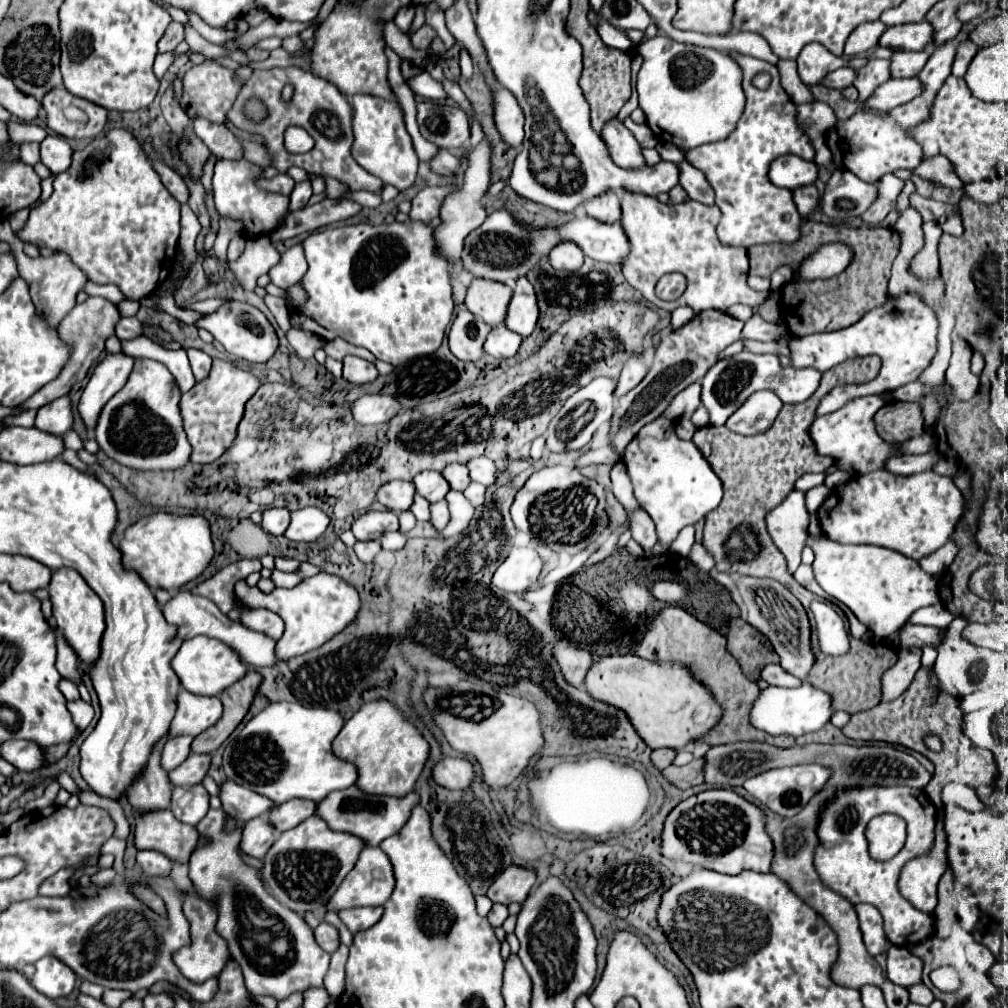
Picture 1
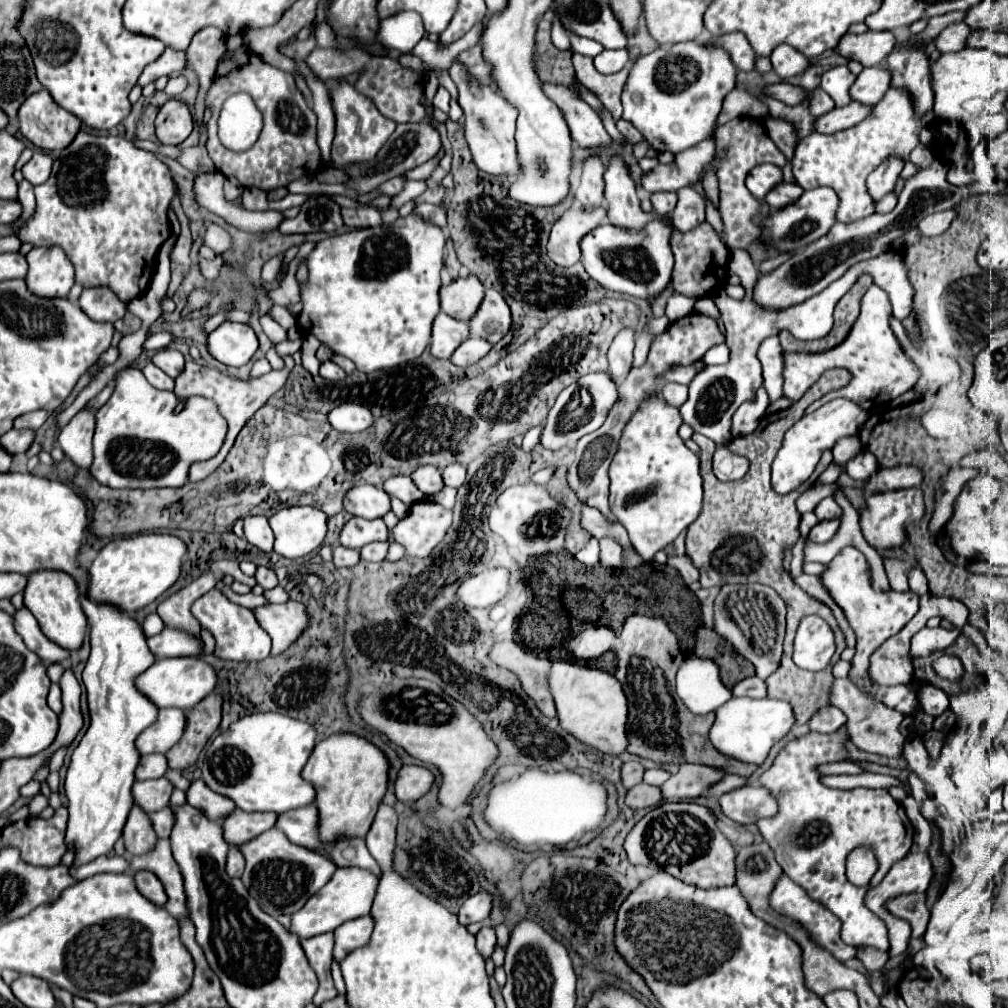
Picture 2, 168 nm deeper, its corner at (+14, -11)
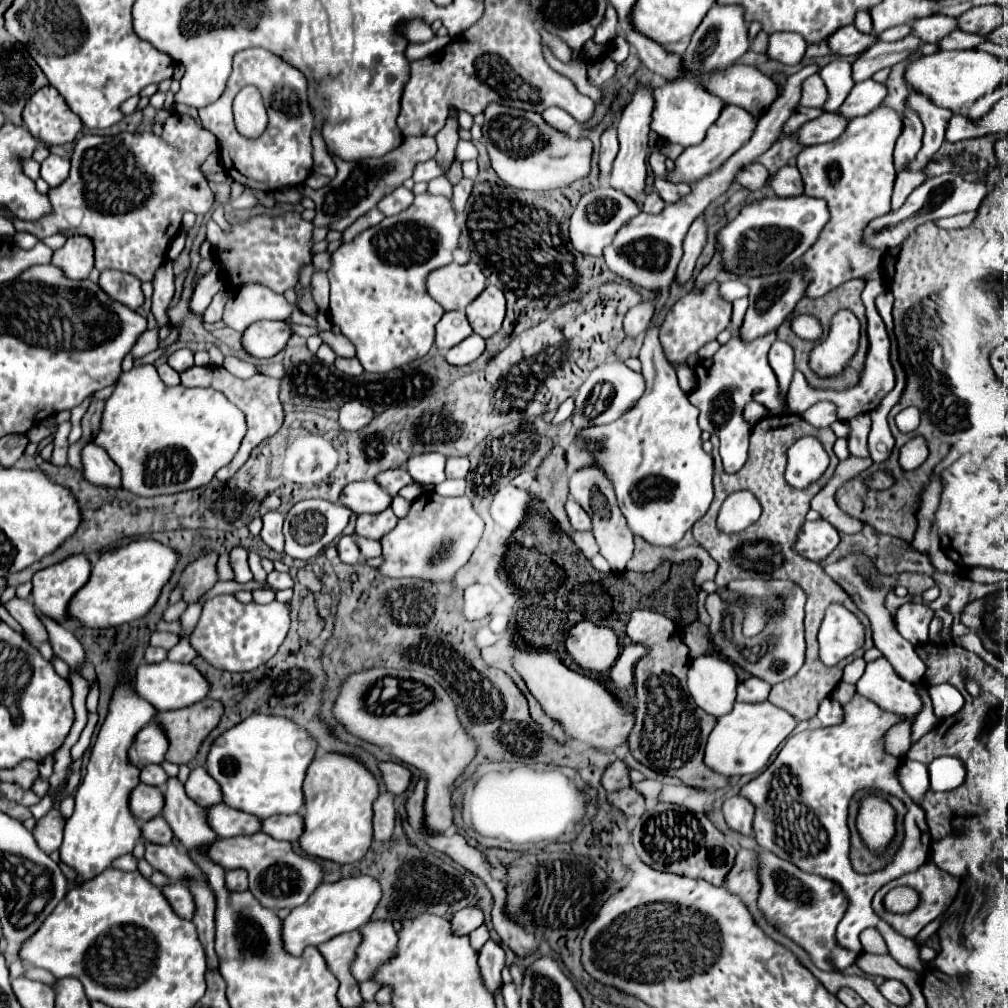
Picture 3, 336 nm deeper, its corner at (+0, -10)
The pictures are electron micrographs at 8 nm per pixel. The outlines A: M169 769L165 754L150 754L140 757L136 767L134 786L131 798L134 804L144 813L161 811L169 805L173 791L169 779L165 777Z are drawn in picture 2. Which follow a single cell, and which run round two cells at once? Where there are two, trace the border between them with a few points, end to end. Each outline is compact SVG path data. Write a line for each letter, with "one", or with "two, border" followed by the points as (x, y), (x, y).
A: two, border (164, 776), (150, 779), (137, 780)

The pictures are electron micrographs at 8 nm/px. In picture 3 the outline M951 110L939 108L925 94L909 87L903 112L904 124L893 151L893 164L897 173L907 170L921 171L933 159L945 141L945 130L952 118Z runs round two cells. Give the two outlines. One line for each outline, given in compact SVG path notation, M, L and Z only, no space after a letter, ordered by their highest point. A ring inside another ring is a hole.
M911 87L905 100L905 109L914 111L924 125L922 147L909 167L910 170L921 171L944 143L945 130L953 114L951 110L939 108L928 96Z
M912 110L903 112L904 124L893 151L893 164L897 173L909 170L922 147L924 125Z

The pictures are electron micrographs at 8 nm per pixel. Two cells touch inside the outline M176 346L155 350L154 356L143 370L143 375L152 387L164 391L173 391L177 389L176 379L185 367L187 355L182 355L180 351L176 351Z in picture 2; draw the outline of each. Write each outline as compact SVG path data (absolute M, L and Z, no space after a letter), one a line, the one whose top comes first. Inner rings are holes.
M169 345L169 347L155 350L154 356L151 358L151 362L156 365L156 367L162 369L166 375L172 377L172 379L177 379L180 373L185 367L185 362L187 361L187 355L182 355L180 351L176 351L176 346Z
M149 362L142 370L144 377L146 377L146 380L152 387L164 391L173 391L177 389L176 379L172 379L172 377L166 375L166 373L164 373L162 369L156 367L154 363Z

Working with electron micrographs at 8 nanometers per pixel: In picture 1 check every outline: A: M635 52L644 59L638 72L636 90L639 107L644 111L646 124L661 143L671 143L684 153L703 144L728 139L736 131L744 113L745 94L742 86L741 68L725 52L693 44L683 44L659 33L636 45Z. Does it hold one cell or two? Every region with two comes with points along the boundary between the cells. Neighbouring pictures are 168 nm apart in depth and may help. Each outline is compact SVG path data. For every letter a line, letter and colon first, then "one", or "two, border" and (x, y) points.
A: one

